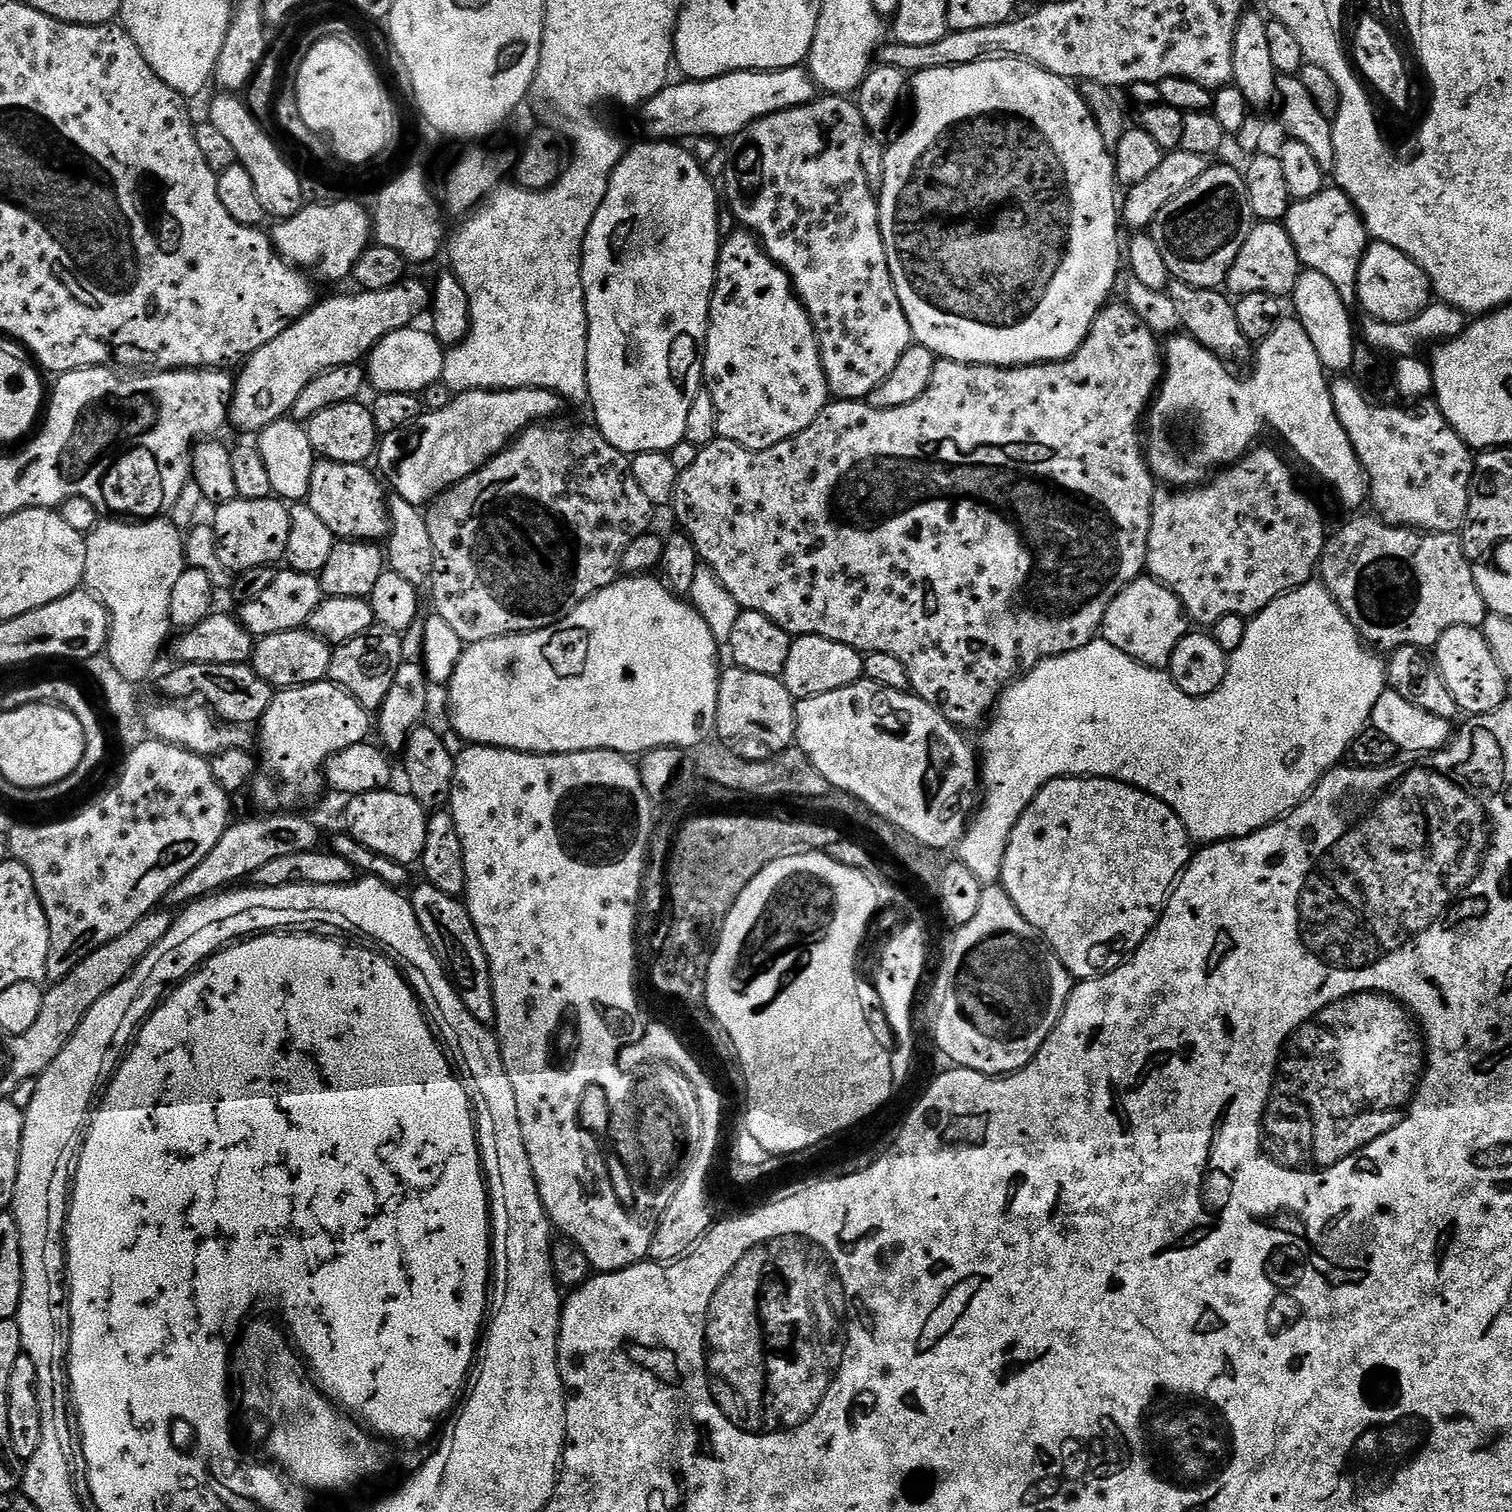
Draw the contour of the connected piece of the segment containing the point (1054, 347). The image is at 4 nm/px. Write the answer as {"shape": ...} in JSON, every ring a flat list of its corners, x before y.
{"shape":[[989,58,970,62,970,66,954,66,942,70,917,72,910,84,910,100,911,103,912,100,916,103,916,109,912,112,912,121,909,122,908,129,904,133,901,131,891,141,893,144,889,143,886,148,886,174,884,175,884,185,881,186,878,193,878,203,880,205,880,229,882,230,882,242,886,246,888,269,892,275,894,286,898,290,898,302,902,302,902,310,910,322,913,341,929,348,936,357,953,360,959,364,989,364,995,368,1023,368,1025,364,1054,364,1057,360,1068,360,1079,350,1082,342,1090,334,1097,314,1109,303,1110,297,1108,295,1111,294,1112,287,1116,284,1116,275,1119,274,1120,268,1122,272,1121,229,1118,227,1118,213,1114,208,1114,192,1118,189,1116,162,1113,153,1106,148,1106,144,1099,134,1098,126,1087,102,1069,81,1042,70,1028,60,1015,58]]}

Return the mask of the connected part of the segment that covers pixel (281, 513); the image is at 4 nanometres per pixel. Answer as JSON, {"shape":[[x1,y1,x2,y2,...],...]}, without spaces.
{"shape":[[279,498,266,500,235,499,219,505,215,509,216,517,210,520,216,533,216,550,218,561,233,574,246,570,254,570,258,566,276,566,284,560,286,542,290,542,290,518,292,513,289,505]]}

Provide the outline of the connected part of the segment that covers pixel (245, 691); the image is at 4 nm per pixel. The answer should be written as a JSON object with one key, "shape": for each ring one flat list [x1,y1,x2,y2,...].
{"shape":[[180,664,164,680,164,688,173,692,173,697,184,698,187,692,197,692,203,703,219,719,233,726,252,726,266,714,274,695,273,688,248,664]]}

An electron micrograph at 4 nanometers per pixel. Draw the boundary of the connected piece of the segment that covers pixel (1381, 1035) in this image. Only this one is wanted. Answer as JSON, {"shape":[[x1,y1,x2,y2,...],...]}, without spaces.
{"shape":[[1355,988,1353,992,1344,992,1344,996,1328,1000,1328,1004,1320,1004,1316,1012,1308,1012,1280,1040,1276,1064,1272,1064,1272,1080,1268,1080,1268,1096,1264,1096,1264,1108,1260,1108,1260,1128,1256,1128,1260,1156,1268,1164,1295,1176,1324,1176,1324,1172,1348,1164,1360,1152,1368,1152,1376,1140,1392,1136,1400,1124,1408,1124,1428,1072,1432,1072,1428,1031,1418,1026,1399,1000,1388,996,1388,988]]}

